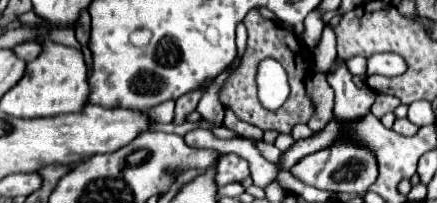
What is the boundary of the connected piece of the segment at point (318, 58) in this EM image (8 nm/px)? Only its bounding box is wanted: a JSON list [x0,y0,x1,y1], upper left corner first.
[312,24,337,73]

